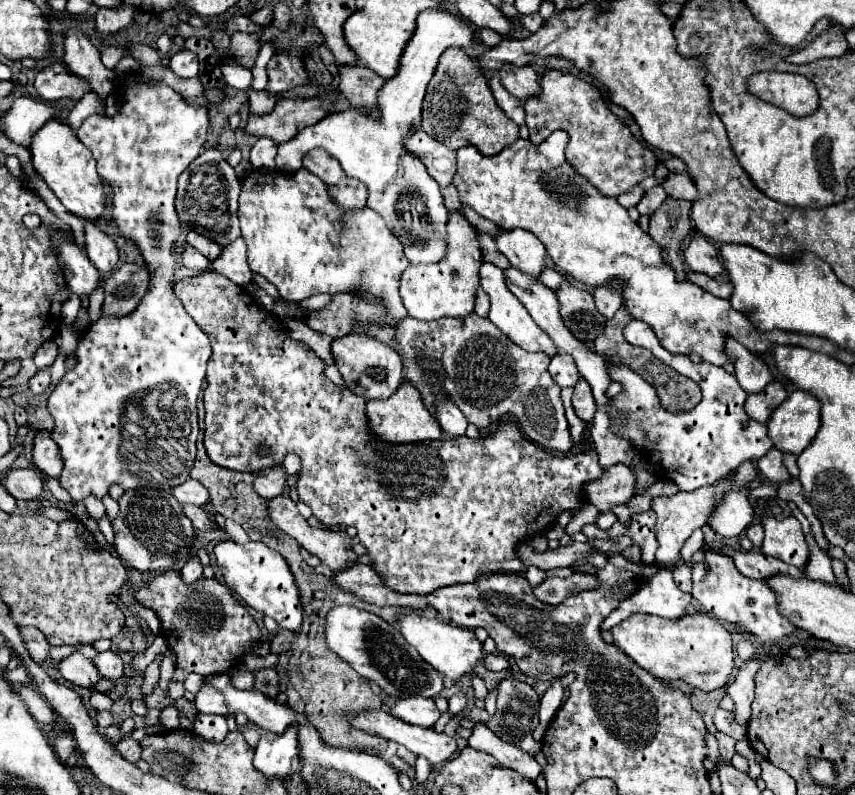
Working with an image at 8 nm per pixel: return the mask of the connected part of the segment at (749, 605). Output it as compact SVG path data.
M706 550L704 560L694 564L692 568L692 582L692 596L718 620L740 624L746 632L758 636L764 642L776 642L794 632L794 626L778 614L776 596L772 594L772 590L762 580L750 580L742 576L730 556Z

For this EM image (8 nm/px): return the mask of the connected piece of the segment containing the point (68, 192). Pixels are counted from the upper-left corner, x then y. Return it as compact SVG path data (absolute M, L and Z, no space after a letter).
M52 120L48 126L38 130L38 140L32 140L30 146L34 170L44 178L56 198L64 204L64 208L84 220L98 222L104 212L106 194L102 186L102 178L96 172L96 160L86 150L86 146L76 138L76 132L62 120Z

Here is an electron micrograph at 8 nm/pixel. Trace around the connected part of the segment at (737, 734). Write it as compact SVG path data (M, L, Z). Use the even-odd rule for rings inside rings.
M718 708L718 710L714 712L714 718L712 718L712 720L714 720L716 730L732 736L734 740L746 740L746 728L738 726L738 724L734 722L734 712L728 712L728 710Z

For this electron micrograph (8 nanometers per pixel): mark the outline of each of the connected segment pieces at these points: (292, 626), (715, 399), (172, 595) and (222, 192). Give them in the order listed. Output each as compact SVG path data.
M234 540L218 542L216 548L216 560L218 568L224 576L224 584L232 588L250 608L272 616L280 628L290 632L300 632L304 610L300 606L300 590L294 582L292 572L288 570L288 564L276 550L270 550L262 542L248 542L238 544Z
M640 320L628 322L624 328L624 338L632 346L648 348L660 362L670 364L674 370L694 380L702 390L702 400L700 404L696 404L696 408L672 414L666 408L662 408L656 390L640 374L604 356L610 380L622 384L622 392L616 398L612 398L612 408L628 416L626 424L618 424L614 418L610 418L608 428L616 436L628 440L632 448L638 450L652 468L660 470L662 466L666 480L674 482L678 490L690 492L702 486L710 486L716 480L720 480L724 472L734 470L738 464L746 460L756 462L758 458L761 458L757 461L759 472L770 482L780 484L790 478L790 474L782 464L782 453L772 448L774 444L766 434L766 426L760 422L754 422L744 412L744 400L748 398L748 394L740 388L738 380L732 374L728 374L724 368L714 366L710 362L694 364L688 356L670 354L660 346L654 330L646 322L640 322Z
M166 570L134 592L134 600L154 610L160 618L162 636L168 640L168 646L176 656L172 680L184 682L188 674L200 674L204 678L226 674L236 668L246 654L256 654L252 650L252 646L260 642L256 620L216 578L208 580L202 576L186 586L178 570Z
M214 148L204 150L178 178L178 194L176 194L176 212L182 224L192 228L206 238L226 246L240 236L238 224L238 196L240 196L240 178L234 168L222 158L222 154Z

